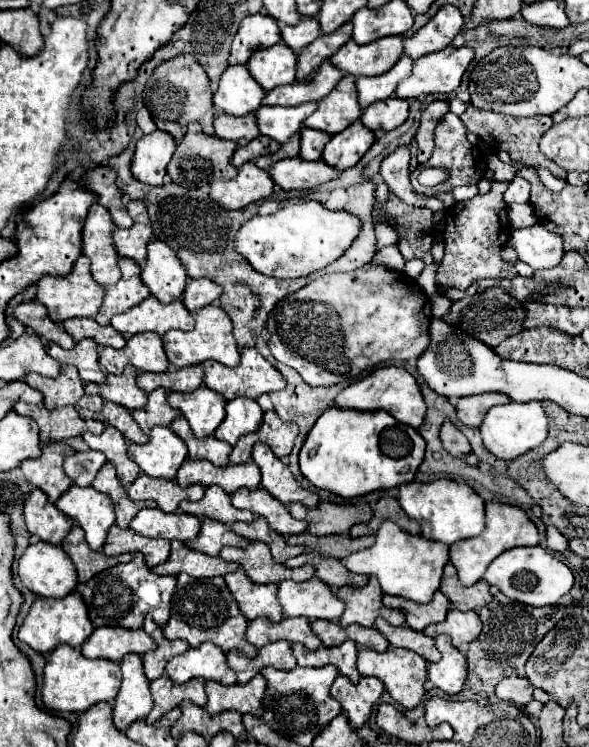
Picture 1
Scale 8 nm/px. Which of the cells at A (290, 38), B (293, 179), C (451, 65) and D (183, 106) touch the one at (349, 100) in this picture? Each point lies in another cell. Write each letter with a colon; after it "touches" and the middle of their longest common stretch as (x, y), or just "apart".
A: apart
B: apart
C: apart
D: apart

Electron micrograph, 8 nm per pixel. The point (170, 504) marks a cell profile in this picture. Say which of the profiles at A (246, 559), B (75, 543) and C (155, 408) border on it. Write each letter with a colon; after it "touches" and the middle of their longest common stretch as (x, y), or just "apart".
A: apart
B: apart
C: apart

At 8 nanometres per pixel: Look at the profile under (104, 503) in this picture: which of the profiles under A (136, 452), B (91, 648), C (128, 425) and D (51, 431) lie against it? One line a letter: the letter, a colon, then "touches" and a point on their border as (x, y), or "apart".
A: apart
B: apart
C: apart
D: apart

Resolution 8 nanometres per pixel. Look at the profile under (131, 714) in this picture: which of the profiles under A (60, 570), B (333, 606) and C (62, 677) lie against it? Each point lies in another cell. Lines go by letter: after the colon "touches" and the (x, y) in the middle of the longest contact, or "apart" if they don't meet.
A: apart
B: apart
C: touches (120, 683)

